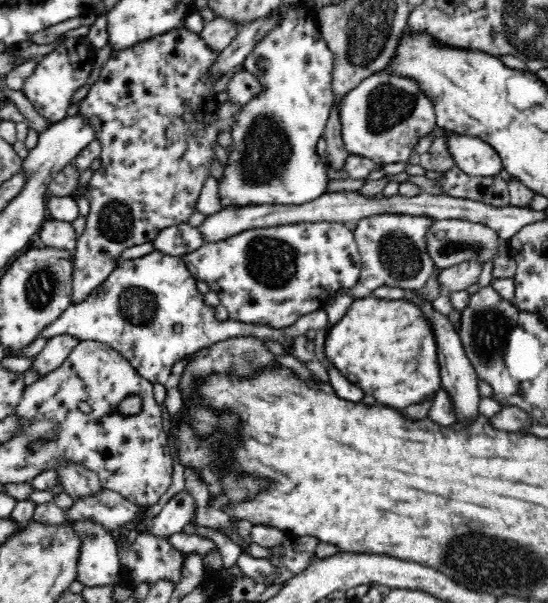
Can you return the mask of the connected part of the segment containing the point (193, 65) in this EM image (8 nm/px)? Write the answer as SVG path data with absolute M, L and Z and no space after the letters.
M185 27L175 28L167 33L150 37L149 39L137 42L133 47L128 47L122 50L113 51L105 65L101 68L98 78L92 83L88 89L86 96L80 98L78 106L78 115L84 117L93 127L95 137L101 146L101 167L94 171L94 175L88 184L88 199L90 202L90 211L86 216L87 224L83 235L78 238L75 255L73 260L73 279L72 279L72 304L82 303L94 291L93 289L99 287L109 274L115 269L119 256L125 249L135 247L135 245L143 245L144 243L153 242L153 239L167 227L173 225L181 225L181 223L188 223L191 214L196 211L197 202L201 194L201 190L205 181L211 176L211 162L215 158L221 158L221 150L217 144L217 135L221 131L231 131L231 127L237 121L237 115L241 111L242 105L237 102L231 102L226 98L222 98L220 94L213 93L213 85L215 85L215 78L209 76L209 67L217 61L217 50L213 50L207 46L207 42L201 38L201 34L191 32Z

